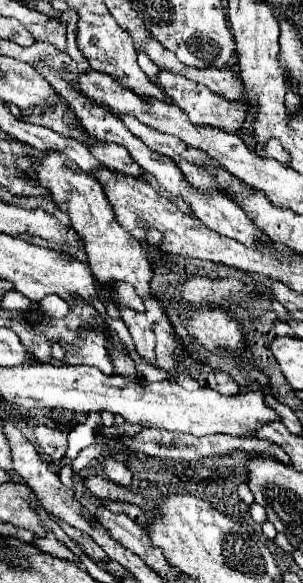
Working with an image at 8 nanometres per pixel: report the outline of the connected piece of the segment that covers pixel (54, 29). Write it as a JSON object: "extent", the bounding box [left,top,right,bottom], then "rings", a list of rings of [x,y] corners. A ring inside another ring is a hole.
{"extent":[27,18,67,50],"rings":[[[49,18],[43,24],[29,24],[27,30],[43,42],[51,42],[59,50],[65,50],[65,32],[67,32],[67,22],[61,18]]]}

